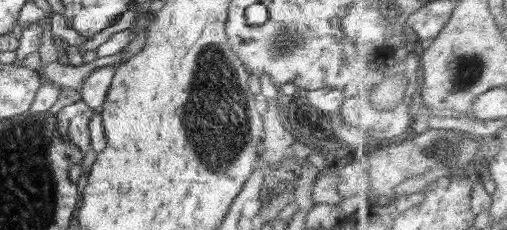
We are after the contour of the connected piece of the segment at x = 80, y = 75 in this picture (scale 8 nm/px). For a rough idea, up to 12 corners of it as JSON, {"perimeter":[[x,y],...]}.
{"perimeter":[[121,52],[97,57],[80,66],[59,61],[37,68],[61,88],[81,92],[83,82],[93,70],[122,64]]}

